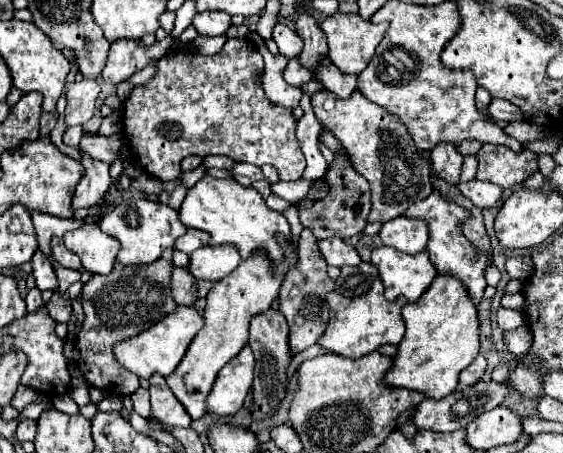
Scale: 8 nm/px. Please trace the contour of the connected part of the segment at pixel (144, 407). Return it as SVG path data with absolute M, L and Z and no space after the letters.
M138 388L138 392L134 392L132 396L132 402L134 402L134 410L140 414L140 416L144 416L144 418L150 418L150 394L148 394L148 390L144 390L144 388Z

